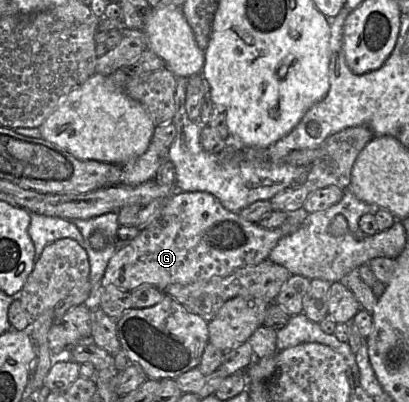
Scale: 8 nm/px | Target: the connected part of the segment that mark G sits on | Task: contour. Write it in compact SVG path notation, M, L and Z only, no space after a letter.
M176 191L167 198L160 221L140 231L127 246L116 250L99 286L116 287L131 292L141 285L153 285L164 291L172 284L188 285L206 282L214 277L228 276L238 268L257 265L268 259L278 241L297 231L308 214L302 207L289 212L279 228L265 229L258 224L246 221L239 214L225 209L219 200L210 193Z

